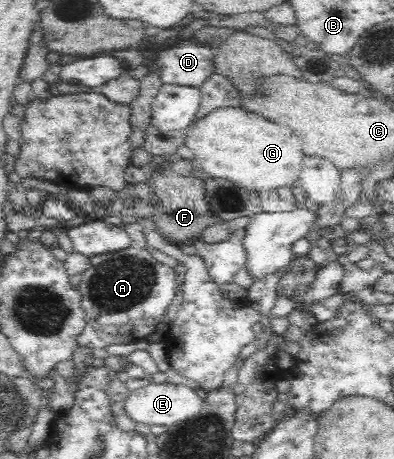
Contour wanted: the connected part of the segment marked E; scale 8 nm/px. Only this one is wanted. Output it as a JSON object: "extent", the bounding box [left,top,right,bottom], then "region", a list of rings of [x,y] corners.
{"extent":[123,382,203,425],"region":[[[151,382],[149,385],[138,388],[134,391],[128,391],[123,397],[123,413],[125,417],[135,423],[135,425],[179,425],[183,420],[194,416],[203,405],[203,401],[198,397],[195,391],[184,385],[173,385],[165,382]]]}

